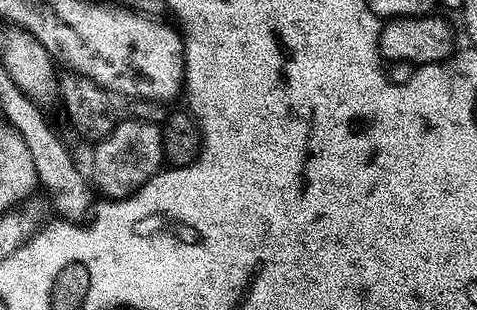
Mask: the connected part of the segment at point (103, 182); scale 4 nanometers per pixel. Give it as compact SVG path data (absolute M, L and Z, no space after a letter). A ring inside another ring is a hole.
M129 116L126 119L126 122L118 121L112 132L94 145L97 147L93 150L92 177L96 189L101 189L105 193L102 195L109 200L135 193L144 182L159 173L166 161L162 127L156 122L144 122L142 118Z

